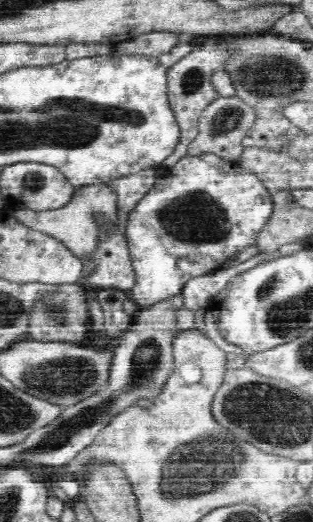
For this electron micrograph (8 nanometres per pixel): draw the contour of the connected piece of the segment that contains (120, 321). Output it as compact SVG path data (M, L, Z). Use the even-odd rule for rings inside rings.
M114 287L98 288L96 298L103 312L106 338L112 345L132 324L133 319L124 310L124 303L129 299L128 293Z

